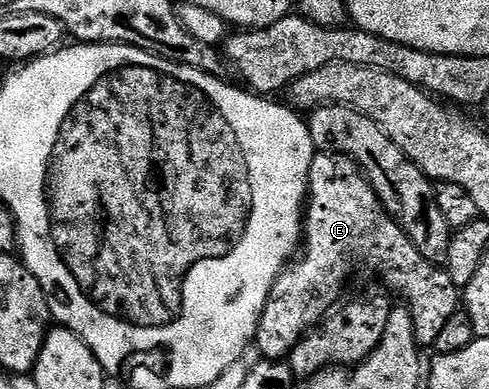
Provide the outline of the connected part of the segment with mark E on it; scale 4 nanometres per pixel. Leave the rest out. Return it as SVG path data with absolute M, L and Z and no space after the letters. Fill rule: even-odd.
M316 152L311 159L309 191L303 214L303 248L295 263L290 264L277 278L263 307L263 315L259 319L255 338L255 349L261 352L260 356L267 361L285 361L294 347L305 338L305 334L317 328L334 312L335 306L342 300L341 292L344 291L345 284L348 283L356 265L369 273L377 273L381 269L381 277L385 280L386 287L409 297L405 299L413 315L418 346L436 346L439 331L443 331L447 319L451 319L451 315L459 311L458 285L451 283L451 275L440 264L419 255L415 243L411 243L403 227L393 220L390 213L385 210L385 206L381 204L377 192L365 178L355 158L343 156L342 153Z

